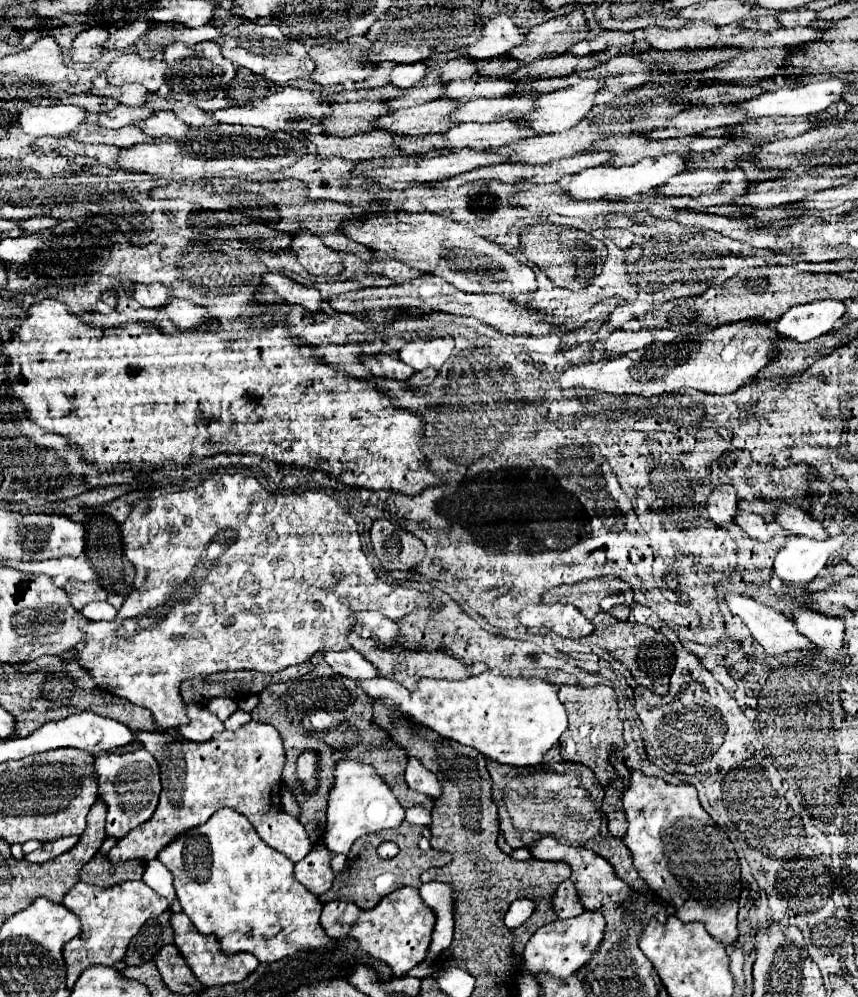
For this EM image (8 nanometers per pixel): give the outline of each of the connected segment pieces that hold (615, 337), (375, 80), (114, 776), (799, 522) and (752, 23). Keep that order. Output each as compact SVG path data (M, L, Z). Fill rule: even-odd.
M614 330L606 340L594 342L594 350L606 350L614 354L624 354L630 350L638 350L652 344L652 332L650 330L640 330L640 332L624 332L624 330Z
M381 62L376 66L376 72L366 80L355 83L356 89L373 89L388 85L388 74L397 66L393 62ZM358 85L358 86L357 86Z
M140 748L128 754L102 754L94 762L94 776L98 780L98 798L106 804L106 836L120 840L136 826L148 822L158 806L158 796L162 790L160 770L156 758Z
M782 504L778 508L778 526L792 532L792 534L802 534L808 538L816 538L816 540L826 540L830 538L830 534L826 532L826 528L814 520L806 510L794 506L794 504Z
M762 16L758 20L746 20L742 22L742 28L752 28L752 30L762 30L762 32L768 32L768 30L774 30L778 28L780 24L776 22L774 16Z

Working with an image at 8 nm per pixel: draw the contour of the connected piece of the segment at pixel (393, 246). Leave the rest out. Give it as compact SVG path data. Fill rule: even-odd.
M376 214L374 218L350 220L342 230L348 238L368 246L374 252L394 256L402 264L420 272L442 276L462 292L516 296L538 290L536 274L530 266L522 264L502 246L440 214Z

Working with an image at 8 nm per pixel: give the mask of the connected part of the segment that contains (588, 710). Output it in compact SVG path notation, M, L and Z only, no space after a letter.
M562 686L558 694L566 706L568 720L570 720L568 730L560 736L562 760L592 766L596 778L606 788L606 784L614 776L618 776L616 770L608 762L608 758L612 756L612 750L616 750L616 738L620 738L620 734L616 734L616 730L620 730L620 722L622 722L618 718L618 700L616 700L614 690L608 686L592 686L592 688Z

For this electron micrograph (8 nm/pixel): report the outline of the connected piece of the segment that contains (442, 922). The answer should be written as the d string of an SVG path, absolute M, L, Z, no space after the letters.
M442 882L422 884L420 896L424 896L424 902L436 914L436 926L434 928L454 928L452 890L448 890L448 886L444 886Z

